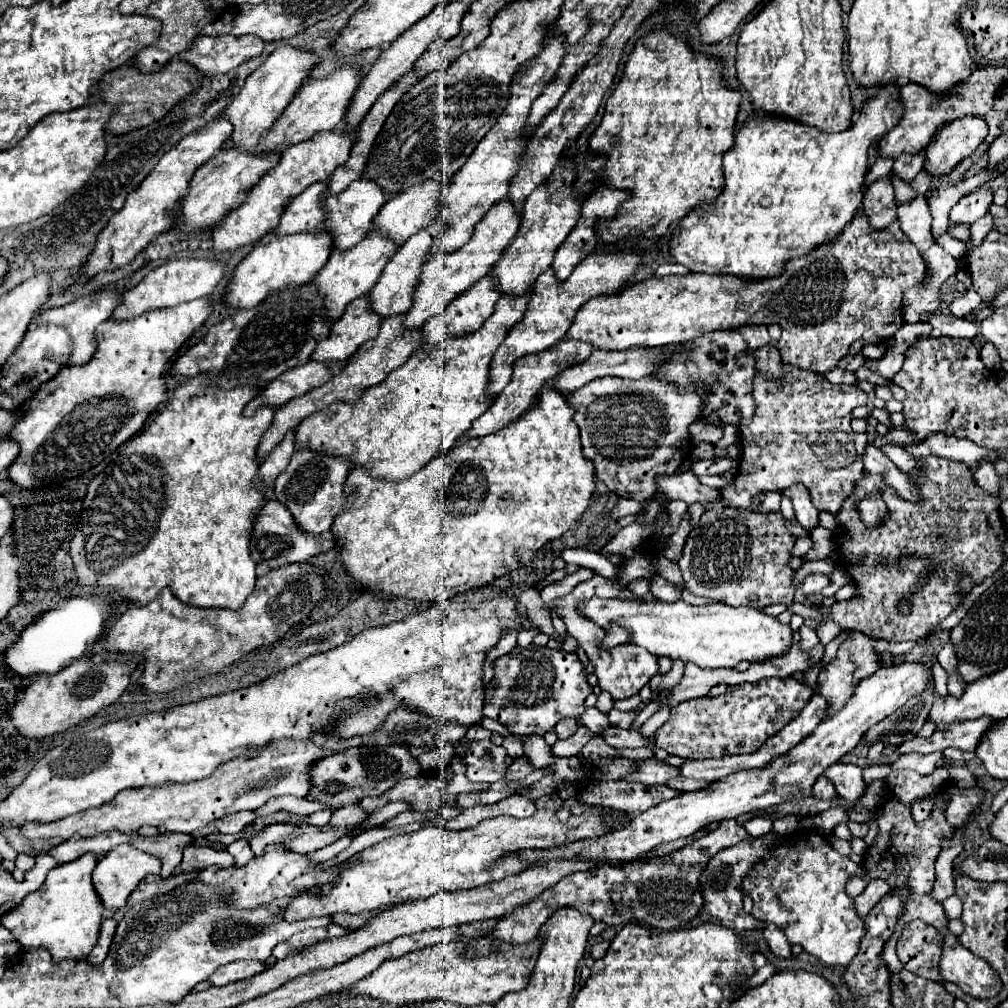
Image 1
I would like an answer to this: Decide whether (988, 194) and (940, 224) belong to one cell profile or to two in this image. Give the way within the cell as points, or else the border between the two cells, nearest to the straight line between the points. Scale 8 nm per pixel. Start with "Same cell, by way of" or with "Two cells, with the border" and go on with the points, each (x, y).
Two cells, with the border (950, 221), (949, 214), (952, 207), (964, 195), (974, 192), (978, 187), (987, 182)

